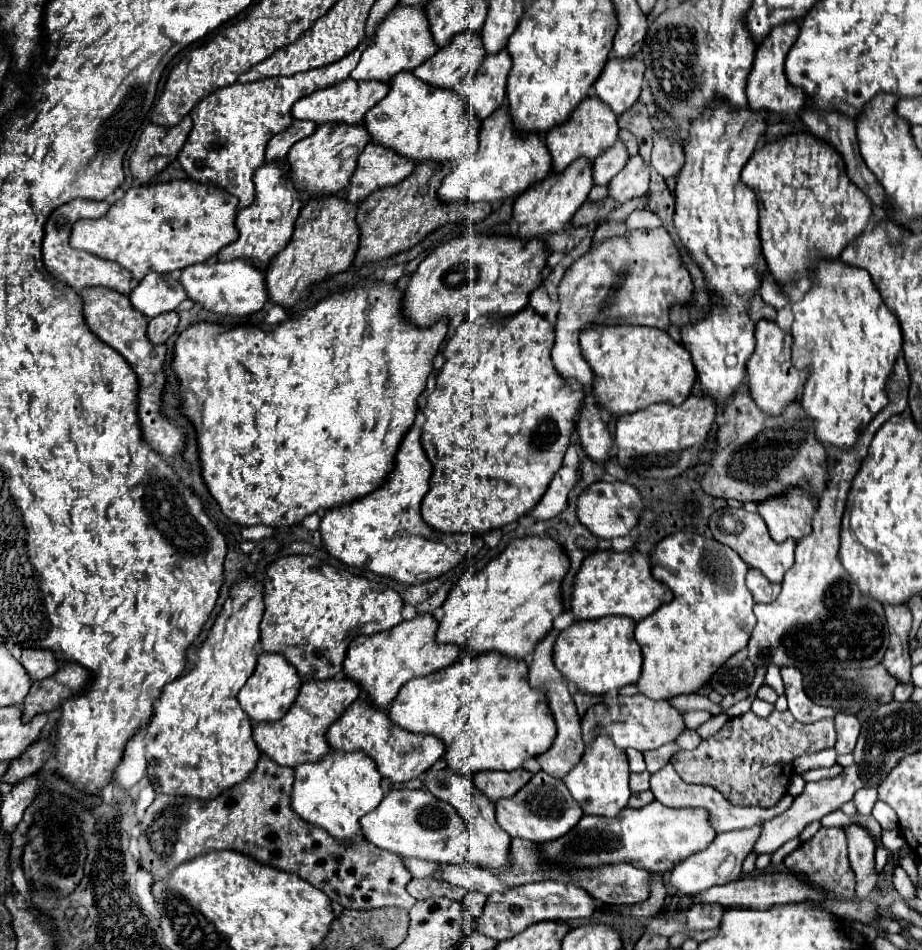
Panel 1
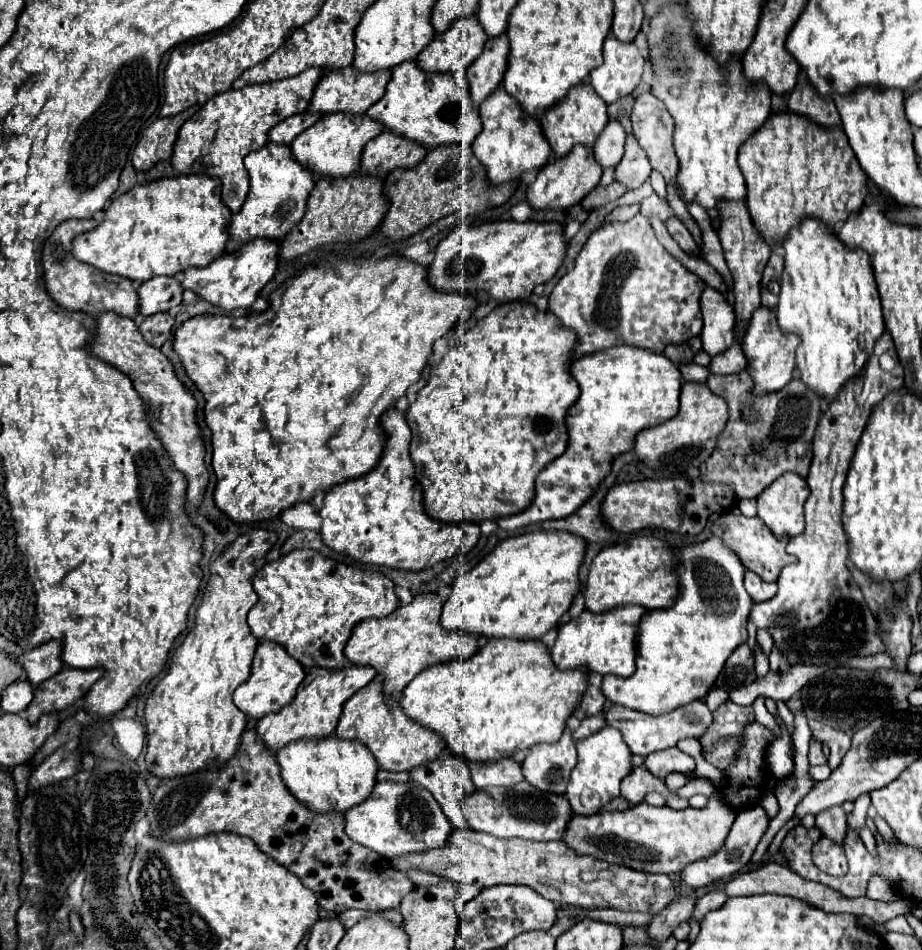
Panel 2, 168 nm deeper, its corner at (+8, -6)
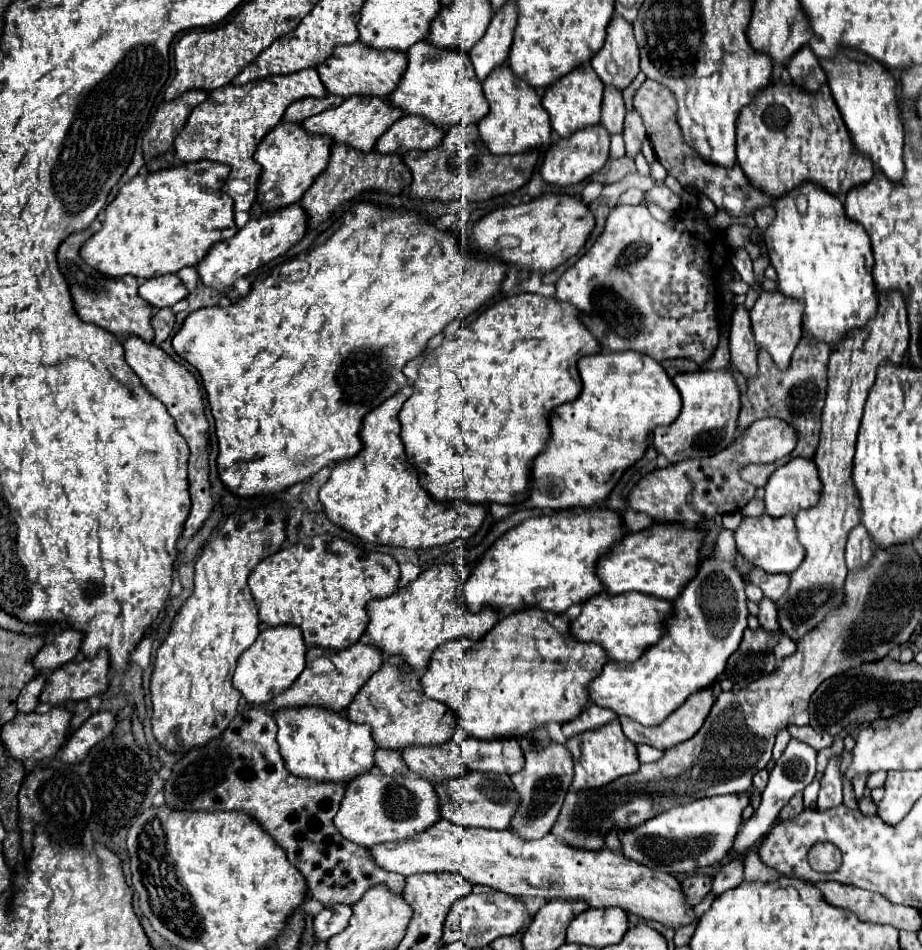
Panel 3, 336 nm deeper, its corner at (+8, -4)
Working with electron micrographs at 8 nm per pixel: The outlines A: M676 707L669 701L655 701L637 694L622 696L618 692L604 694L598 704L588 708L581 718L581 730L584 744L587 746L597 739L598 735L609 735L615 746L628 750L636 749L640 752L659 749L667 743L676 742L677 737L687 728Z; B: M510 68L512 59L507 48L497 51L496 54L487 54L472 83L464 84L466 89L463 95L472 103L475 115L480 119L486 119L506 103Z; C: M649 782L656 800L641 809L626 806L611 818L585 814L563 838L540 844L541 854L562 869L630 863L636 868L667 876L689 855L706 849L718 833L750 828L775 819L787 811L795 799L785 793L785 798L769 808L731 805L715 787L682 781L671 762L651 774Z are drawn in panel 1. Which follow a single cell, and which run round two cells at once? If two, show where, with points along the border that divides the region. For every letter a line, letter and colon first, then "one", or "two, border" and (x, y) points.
A: one
B: one
C: two, border (656, 800), (673, 807), (703, 807), (709, 813), (710, 823), (718, 832)

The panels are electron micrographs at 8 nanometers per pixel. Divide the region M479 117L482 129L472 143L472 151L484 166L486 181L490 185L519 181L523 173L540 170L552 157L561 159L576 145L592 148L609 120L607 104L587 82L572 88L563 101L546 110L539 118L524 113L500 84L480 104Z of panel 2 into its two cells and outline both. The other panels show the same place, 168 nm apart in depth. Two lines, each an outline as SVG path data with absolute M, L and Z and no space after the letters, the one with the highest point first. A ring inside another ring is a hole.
M585 82L572 88L563 101L546 110L539 117L539 124L542 128L544 138L547 139L552 148L552 157L561 159L576 145L584 145L584 147L592 148L600 133L606 128L608 120L607 104L594 92L591 85Z
M503 84L498 85L490 96L480 104L479 117L482 129L472 143L472 151L486 170L486 181L490 185L503 185L519 181L523 173L540 170L550 162L553 152L544 138L539 118L530 117L506 93Z

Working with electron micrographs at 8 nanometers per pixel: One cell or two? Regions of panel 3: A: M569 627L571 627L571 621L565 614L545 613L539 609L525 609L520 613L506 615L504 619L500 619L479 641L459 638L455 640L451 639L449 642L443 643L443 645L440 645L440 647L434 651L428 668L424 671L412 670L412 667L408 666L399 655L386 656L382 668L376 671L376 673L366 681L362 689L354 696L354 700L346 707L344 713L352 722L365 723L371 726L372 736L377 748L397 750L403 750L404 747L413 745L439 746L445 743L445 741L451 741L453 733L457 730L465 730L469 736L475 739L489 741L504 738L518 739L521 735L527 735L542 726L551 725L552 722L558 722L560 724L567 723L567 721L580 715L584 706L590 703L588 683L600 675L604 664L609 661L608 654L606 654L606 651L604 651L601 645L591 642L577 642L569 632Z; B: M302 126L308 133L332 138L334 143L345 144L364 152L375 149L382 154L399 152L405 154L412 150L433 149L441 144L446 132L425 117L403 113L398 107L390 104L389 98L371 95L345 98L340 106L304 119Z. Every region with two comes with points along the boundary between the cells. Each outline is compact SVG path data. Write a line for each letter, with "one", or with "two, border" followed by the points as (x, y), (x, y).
A: two, border (424, 671), (420, 678), (422, 691), (427, 696), (443, 702), (464, 729)
B: two, border (404, 113), (377, 139), (375, 148)

